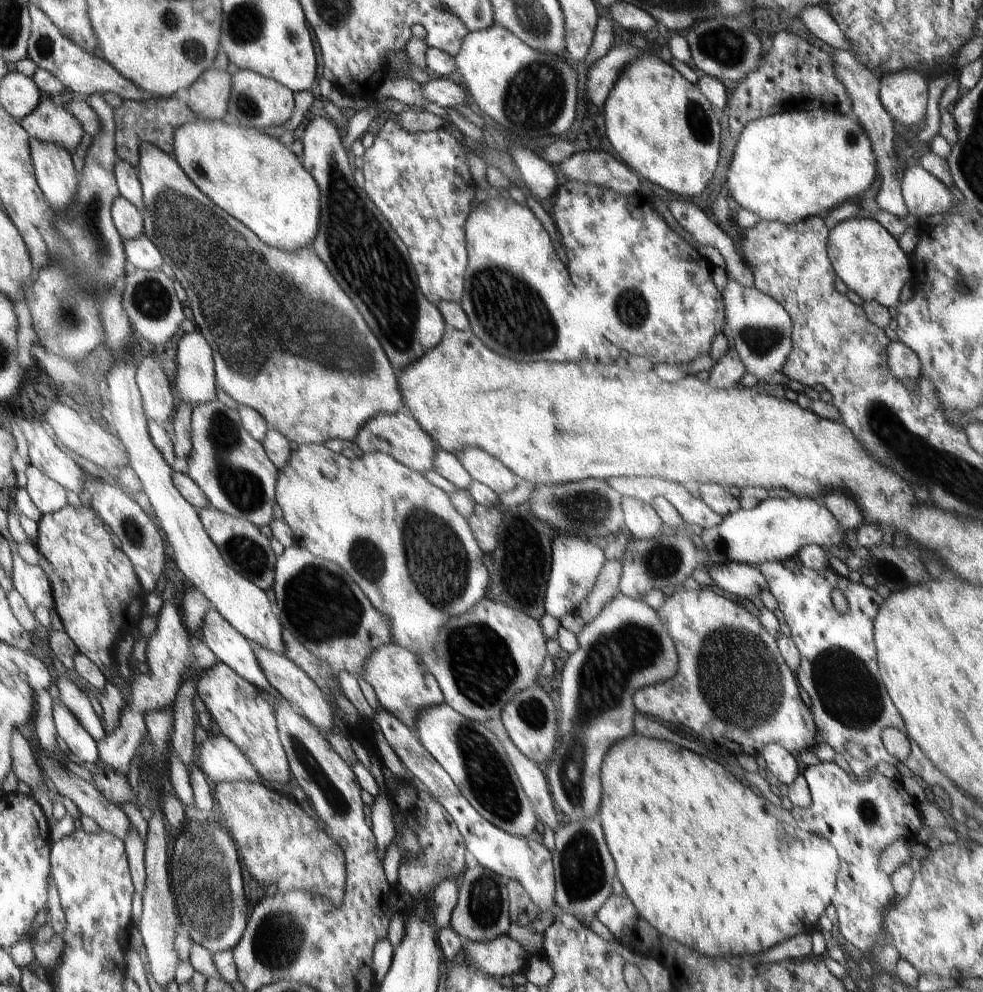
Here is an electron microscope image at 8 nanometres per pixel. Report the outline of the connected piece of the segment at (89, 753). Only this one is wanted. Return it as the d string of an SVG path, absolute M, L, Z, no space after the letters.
M56 696L52 704L52 718L56 732L66 742L68 750L80 760L94 764L98 760L96 741Z

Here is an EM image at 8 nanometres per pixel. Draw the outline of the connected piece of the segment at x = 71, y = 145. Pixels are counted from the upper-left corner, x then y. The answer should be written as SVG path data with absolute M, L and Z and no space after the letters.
M44 94L38 108L19 122L30 137L40 142L59 144L70 152L77 148L85 133L80 122L66 112L66 108Z

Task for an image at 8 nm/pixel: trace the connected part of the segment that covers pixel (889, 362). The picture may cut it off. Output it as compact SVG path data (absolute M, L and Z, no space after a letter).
M890 341L886 348L886 366L894 378L903 381L905 378L917 380L922 374L922 364L914 350L902 342Z

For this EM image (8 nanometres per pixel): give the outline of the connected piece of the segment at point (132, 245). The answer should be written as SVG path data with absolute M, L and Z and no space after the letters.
M138 236L134 240L122 238L124 244L124 254L127 256L127 261L133 264L136 269L152 271L162 268L164 258L158 252L158 248L150 242L150 238L146 236Z

